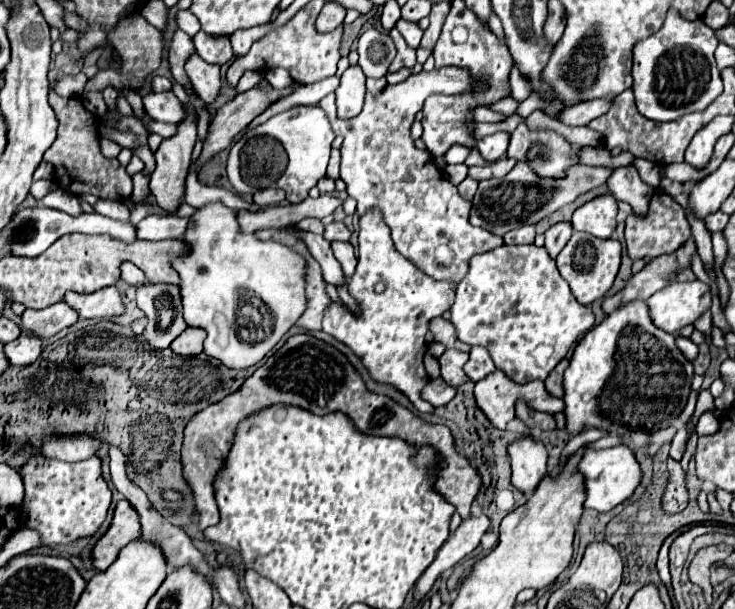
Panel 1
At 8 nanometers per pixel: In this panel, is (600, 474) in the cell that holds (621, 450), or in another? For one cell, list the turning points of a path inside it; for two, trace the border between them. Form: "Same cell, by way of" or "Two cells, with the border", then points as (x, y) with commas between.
Same cell, by way of (612, 469)

